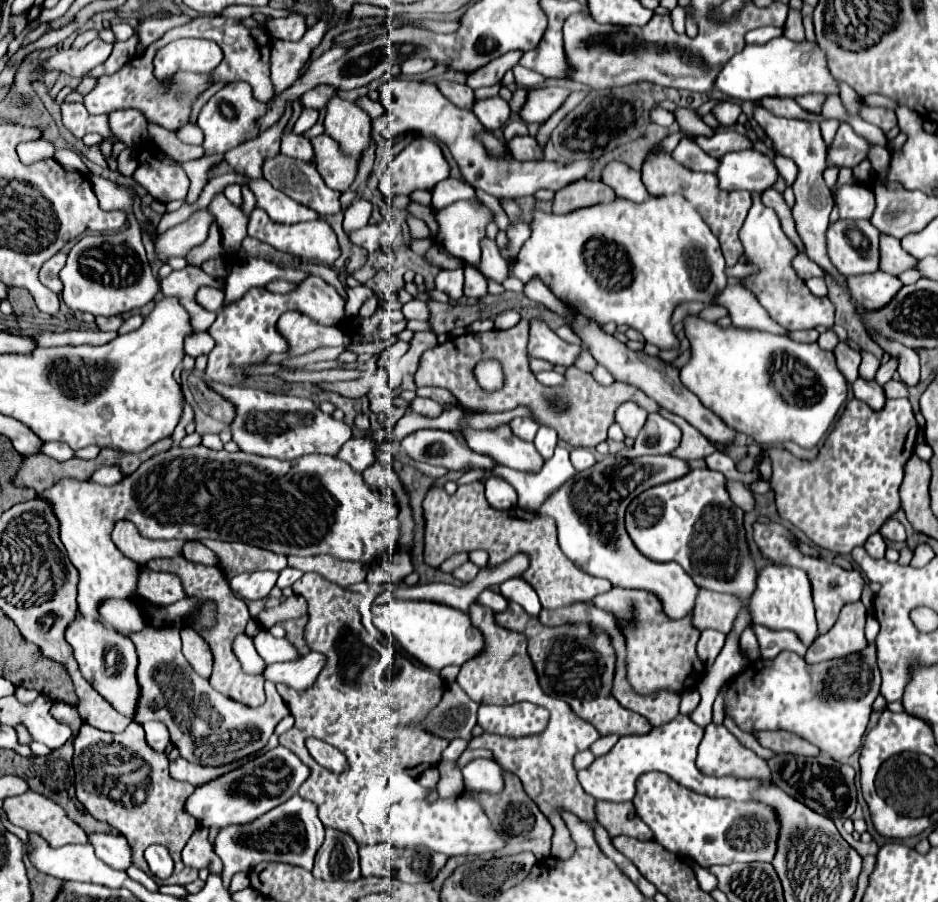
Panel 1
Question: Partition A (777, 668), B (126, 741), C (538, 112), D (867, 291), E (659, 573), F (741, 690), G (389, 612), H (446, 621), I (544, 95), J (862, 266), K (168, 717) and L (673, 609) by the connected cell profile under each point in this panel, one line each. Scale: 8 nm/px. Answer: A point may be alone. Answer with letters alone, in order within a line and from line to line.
A F
B
C I
D
E L
G H
J
K

